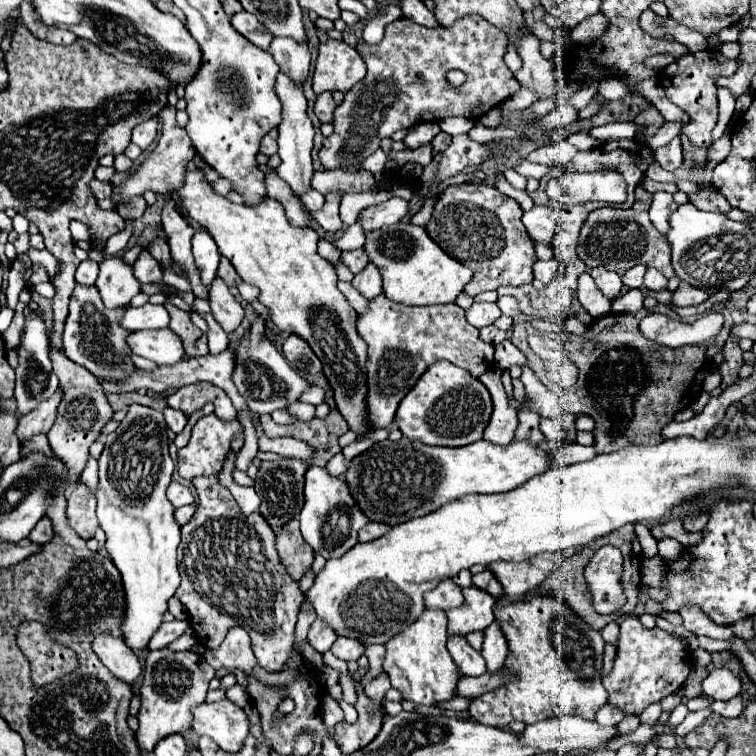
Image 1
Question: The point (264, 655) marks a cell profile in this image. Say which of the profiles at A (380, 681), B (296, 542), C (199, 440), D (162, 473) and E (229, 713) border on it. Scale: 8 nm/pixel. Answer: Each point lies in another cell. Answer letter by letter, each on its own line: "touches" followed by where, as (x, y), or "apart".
A: apart
B: touches (282, 561)
C: touches (206, 475)
D: touches (177, 561)
E: apart

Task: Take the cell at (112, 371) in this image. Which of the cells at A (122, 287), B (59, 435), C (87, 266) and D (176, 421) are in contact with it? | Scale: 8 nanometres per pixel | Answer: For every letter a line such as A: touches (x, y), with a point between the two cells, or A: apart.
A: touches (103, 302)
B: touches (80, 365)
C: touches (85, 285)
D: apart

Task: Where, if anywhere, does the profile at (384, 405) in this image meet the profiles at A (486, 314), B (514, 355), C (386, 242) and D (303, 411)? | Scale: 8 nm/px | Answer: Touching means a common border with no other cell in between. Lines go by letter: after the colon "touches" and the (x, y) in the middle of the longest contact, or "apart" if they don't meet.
A: touches (469, 322)
B: touches (493, 355)
C: touches (414, 305)
D: apart

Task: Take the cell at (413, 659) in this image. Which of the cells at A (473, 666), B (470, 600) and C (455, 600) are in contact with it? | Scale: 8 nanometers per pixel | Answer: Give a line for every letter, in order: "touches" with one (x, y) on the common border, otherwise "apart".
A: touches (452, 658)
B: touches (446, 624)
C: touches (435, 608)

